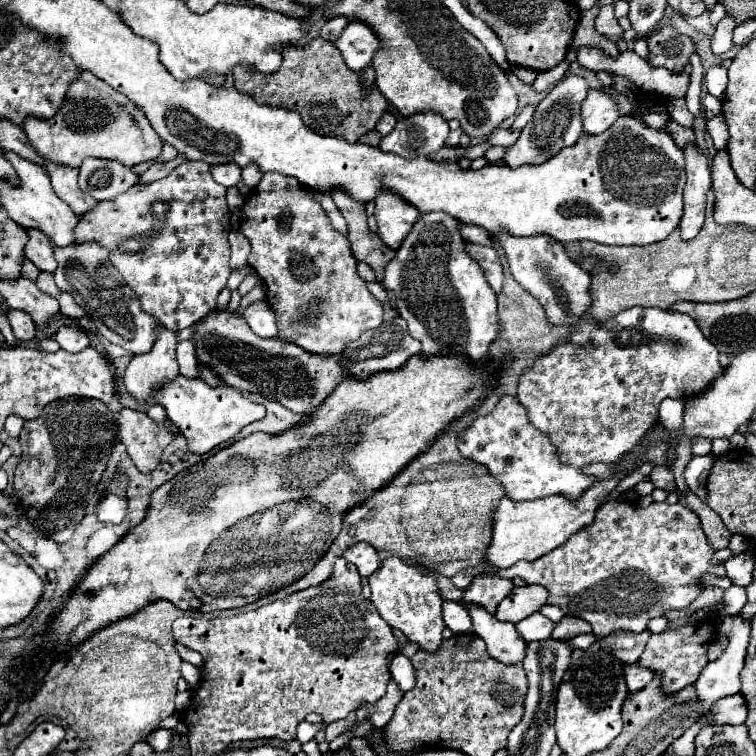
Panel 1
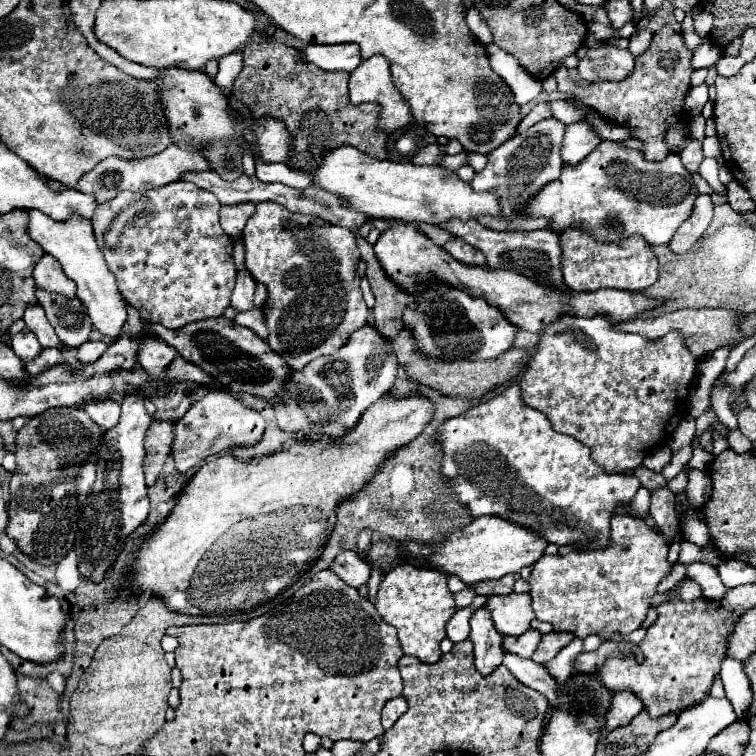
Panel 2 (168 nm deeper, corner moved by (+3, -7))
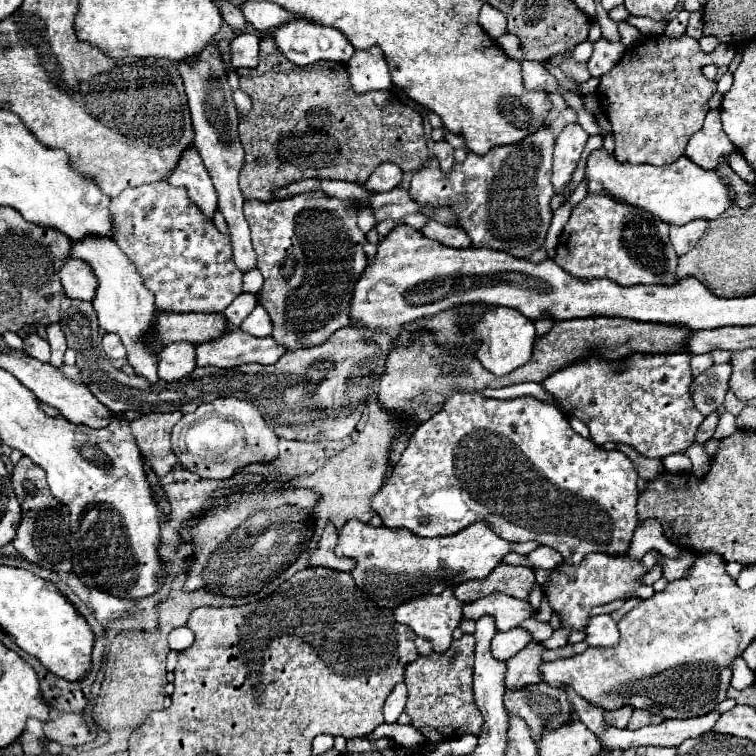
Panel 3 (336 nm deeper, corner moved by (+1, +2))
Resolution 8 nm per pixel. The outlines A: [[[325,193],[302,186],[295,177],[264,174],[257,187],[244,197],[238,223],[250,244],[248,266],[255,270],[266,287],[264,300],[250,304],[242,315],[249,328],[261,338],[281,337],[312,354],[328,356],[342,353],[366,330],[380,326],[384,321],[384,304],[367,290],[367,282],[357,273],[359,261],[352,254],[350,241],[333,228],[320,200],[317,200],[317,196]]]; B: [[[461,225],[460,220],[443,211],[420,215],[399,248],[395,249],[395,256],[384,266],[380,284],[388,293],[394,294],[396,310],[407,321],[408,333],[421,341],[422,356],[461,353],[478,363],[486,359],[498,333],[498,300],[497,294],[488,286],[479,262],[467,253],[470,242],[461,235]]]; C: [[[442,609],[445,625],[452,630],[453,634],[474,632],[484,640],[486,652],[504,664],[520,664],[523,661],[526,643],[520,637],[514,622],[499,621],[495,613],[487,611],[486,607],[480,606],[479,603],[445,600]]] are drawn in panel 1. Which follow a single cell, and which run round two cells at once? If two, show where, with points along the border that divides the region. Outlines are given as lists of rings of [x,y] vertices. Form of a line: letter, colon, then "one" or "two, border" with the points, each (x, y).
A: two, border (263, 300), (274, 310), (279, 336)
B: one
C: two, border (457, 602), (467, 611), (473, 631)

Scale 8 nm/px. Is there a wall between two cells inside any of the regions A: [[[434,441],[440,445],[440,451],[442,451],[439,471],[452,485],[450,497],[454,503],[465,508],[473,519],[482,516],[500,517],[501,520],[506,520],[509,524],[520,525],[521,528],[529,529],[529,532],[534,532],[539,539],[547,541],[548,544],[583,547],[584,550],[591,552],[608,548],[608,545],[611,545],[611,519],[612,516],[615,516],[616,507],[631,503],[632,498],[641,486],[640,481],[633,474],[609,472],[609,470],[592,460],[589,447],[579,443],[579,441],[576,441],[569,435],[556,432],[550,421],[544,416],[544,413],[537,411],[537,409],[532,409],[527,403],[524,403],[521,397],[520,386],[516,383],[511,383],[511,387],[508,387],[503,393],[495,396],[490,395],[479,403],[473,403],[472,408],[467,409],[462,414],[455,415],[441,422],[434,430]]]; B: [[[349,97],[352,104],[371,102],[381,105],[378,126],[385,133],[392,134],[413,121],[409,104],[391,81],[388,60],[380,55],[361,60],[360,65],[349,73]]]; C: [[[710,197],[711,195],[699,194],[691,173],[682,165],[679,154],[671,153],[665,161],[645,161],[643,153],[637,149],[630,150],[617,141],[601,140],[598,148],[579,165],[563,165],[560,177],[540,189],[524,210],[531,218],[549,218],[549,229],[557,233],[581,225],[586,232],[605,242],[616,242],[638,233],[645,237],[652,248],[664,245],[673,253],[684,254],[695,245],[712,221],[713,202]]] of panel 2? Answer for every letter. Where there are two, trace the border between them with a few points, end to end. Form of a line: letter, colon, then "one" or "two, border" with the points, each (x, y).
A: one
B: one
C: two, border (699, 194), (694, 202), (694, 210), (677, 228), (667, 245)

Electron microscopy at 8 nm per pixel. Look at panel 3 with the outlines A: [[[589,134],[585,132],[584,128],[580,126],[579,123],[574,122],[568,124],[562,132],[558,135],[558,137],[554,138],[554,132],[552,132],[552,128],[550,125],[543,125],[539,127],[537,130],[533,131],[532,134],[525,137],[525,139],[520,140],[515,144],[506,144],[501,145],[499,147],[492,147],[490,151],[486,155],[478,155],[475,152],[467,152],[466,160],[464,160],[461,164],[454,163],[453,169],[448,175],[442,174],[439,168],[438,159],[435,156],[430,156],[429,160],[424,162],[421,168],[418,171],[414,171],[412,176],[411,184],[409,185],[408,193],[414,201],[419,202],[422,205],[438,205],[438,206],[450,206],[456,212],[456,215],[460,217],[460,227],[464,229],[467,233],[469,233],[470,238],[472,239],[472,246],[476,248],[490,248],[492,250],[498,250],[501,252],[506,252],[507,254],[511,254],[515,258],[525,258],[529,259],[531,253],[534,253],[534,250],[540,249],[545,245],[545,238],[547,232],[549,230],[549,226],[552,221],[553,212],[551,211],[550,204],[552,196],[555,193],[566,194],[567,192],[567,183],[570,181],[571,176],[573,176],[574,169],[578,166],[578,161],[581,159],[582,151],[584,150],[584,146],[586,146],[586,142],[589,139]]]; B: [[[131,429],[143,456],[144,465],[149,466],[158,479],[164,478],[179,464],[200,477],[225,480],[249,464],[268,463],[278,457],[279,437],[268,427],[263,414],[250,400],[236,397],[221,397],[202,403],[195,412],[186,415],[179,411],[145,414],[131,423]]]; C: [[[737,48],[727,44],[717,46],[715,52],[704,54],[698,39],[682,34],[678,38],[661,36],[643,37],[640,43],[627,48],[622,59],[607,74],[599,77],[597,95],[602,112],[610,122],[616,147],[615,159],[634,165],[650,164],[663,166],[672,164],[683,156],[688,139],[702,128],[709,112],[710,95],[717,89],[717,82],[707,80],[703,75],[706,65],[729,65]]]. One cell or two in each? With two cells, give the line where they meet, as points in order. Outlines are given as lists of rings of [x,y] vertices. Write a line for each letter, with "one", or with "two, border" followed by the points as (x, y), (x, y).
A: two, border (555, 139), (552, 151), (551, 172), (551, 183), (555, 192)
B: two, border (183, 415), (173, 425), (170, 432), (171, 450), (176, 456), (178, 463)
C: one

